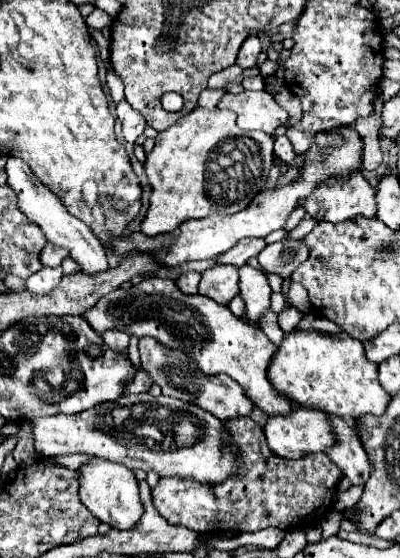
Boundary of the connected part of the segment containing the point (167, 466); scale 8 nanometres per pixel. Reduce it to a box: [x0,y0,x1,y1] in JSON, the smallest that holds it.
[32,392,236,482]

